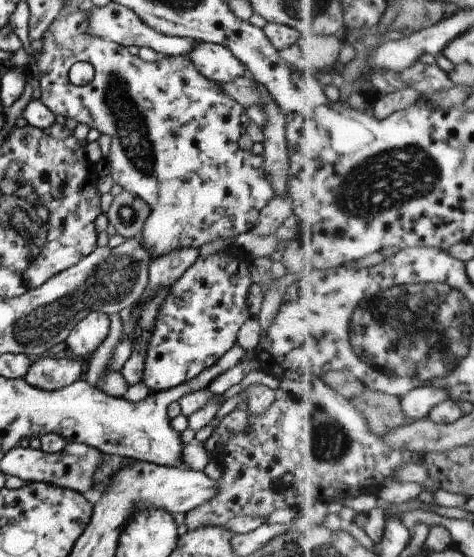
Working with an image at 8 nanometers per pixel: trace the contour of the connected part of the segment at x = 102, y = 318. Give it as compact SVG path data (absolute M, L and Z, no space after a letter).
M92 311L82 320L77 321L76 326L70 330L65 338L65 349L78 358L92 354L102 340L108 334L108 315L102 312Z

